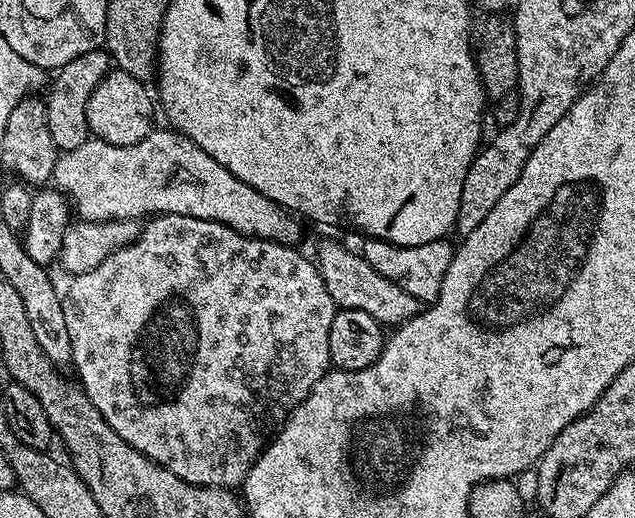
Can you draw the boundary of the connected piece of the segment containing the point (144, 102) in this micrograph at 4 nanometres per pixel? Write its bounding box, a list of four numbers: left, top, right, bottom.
[86,70,158,146]

